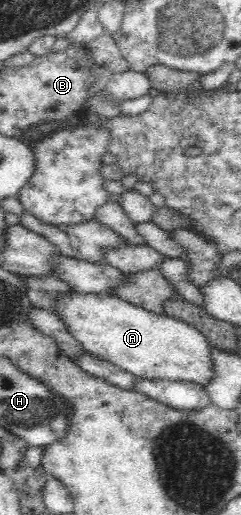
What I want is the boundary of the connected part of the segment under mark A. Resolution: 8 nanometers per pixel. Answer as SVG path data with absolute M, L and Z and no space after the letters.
M73 289L57 295L50 312L60 317L61 324L80 343L84 351L118 366L134 377L191 380L199 385L213 378L210 344L200 331L179 318L168 316L166 313L150 313L111 293L86 294Z

